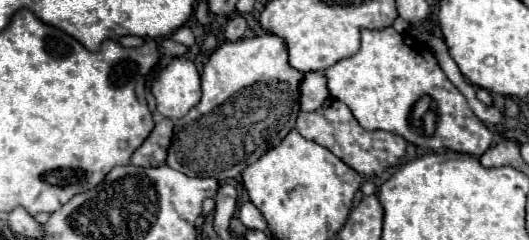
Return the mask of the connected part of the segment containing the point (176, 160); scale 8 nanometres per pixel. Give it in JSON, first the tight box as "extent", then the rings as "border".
{"extent":[166,34,304,182],"border":[[[262,34],[248,40],[224,42],[204,64],[202,78],[200,104],[174,122],[166,164],[186,176],[210,176],[224,182],[236,178],[294,130],[304,74],[290,66],[282,38]]]}

